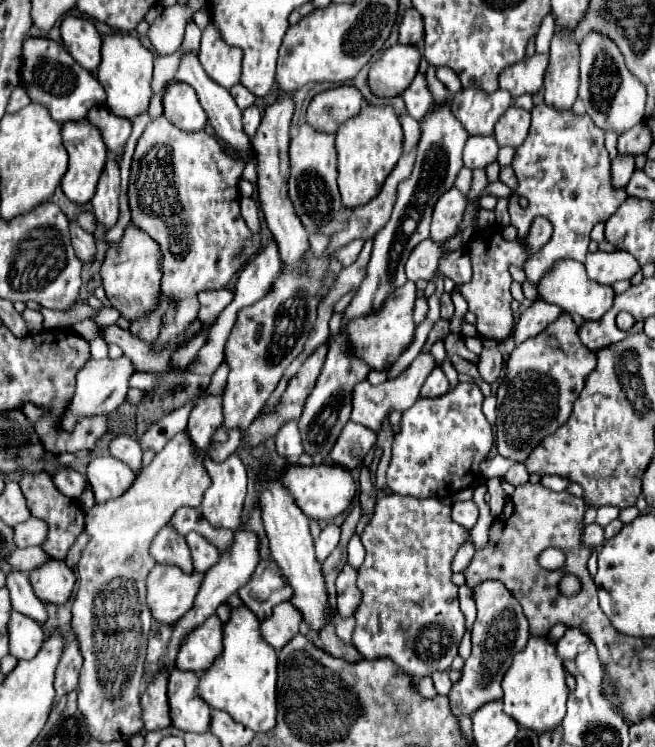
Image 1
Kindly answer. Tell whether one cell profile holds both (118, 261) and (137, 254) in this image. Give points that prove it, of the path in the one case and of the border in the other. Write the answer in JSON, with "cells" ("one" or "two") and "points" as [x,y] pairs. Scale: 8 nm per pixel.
{"cells":"one","points":[[126,251]]}

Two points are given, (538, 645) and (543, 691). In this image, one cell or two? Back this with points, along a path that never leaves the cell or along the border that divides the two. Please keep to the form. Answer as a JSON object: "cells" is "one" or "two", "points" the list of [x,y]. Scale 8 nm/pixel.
{"cells":"one","points":[[538,664]]}

